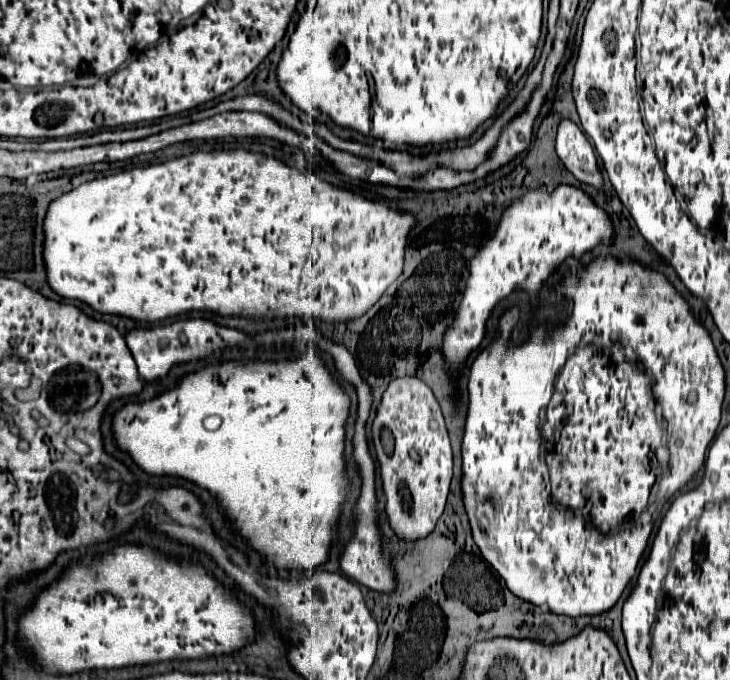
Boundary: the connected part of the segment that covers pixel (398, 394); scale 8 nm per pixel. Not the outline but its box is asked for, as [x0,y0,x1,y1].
[373,376,453,540]

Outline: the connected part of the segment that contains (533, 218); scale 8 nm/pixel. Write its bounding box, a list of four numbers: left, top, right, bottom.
[443,184,613,372]

